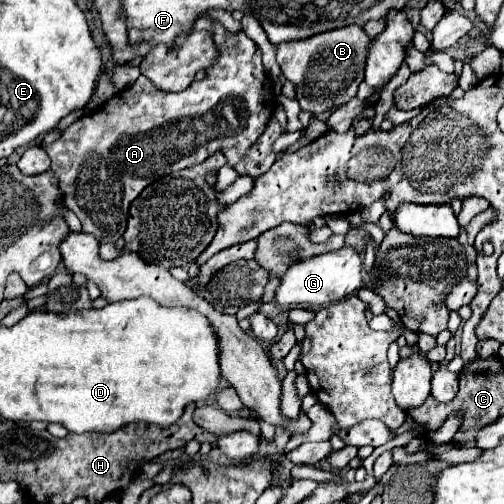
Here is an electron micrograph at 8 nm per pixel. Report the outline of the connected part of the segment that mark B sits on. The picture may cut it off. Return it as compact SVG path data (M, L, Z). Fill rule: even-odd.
M348 24L344 28L320 32L306 40L278 44L278 64L282 74L294 84L300 108L312 116L322 116L350 102L364 80L366 48L370 48L370 40L372 38L364 32L364 26Z

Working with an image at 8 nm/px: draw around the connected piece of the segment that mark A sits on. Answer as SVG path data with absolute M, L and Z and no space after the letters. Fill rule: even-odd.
M214 22L214 44L218 44L218 64L206 70L204 80L194 80L190 88L182 92L164 92L156 88L146 76L140 76L130 86L130 106L128 90L118 92L120 96L112 96L102 104L102 108L96 108L92 114L86 114L84 118L70 124L54 144L44 146L52 158L50 170L60 180L64 204L68 204L68 208L80 218L82 232L92 234L98 242L118 242L126 230L126 218L132 200L148 184L160 180L166 174L200 164L218 150L226 156L228 166L234 166L264 132L274 112L274 98L270 80L260 60L260 48L242 32L226 32L220 22Z

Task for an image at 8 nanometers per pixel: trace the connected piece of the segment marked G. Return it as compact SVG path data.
M344 246L340 250L294 262L286 274L280 276L280 284L274 292L274 302L280 306L328 306L340 302L344 296L358 288L362 288L362 258L352 246Z

